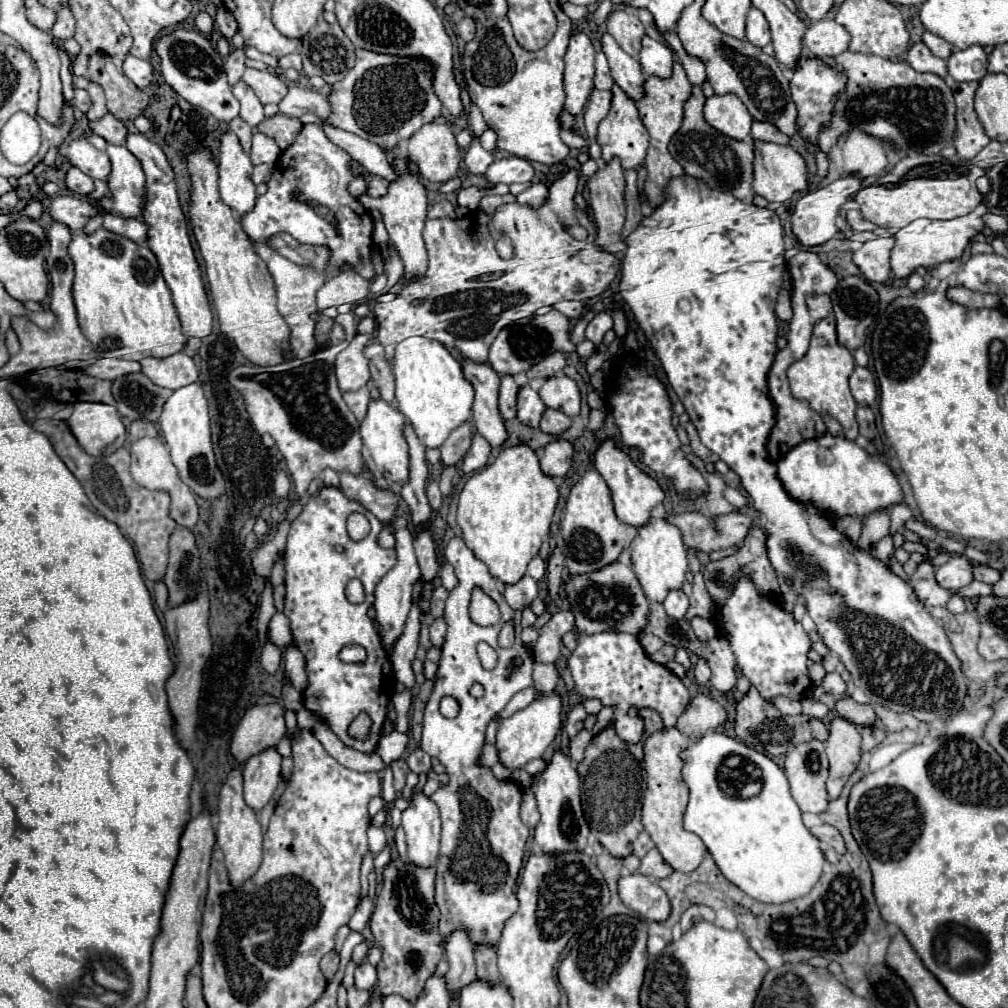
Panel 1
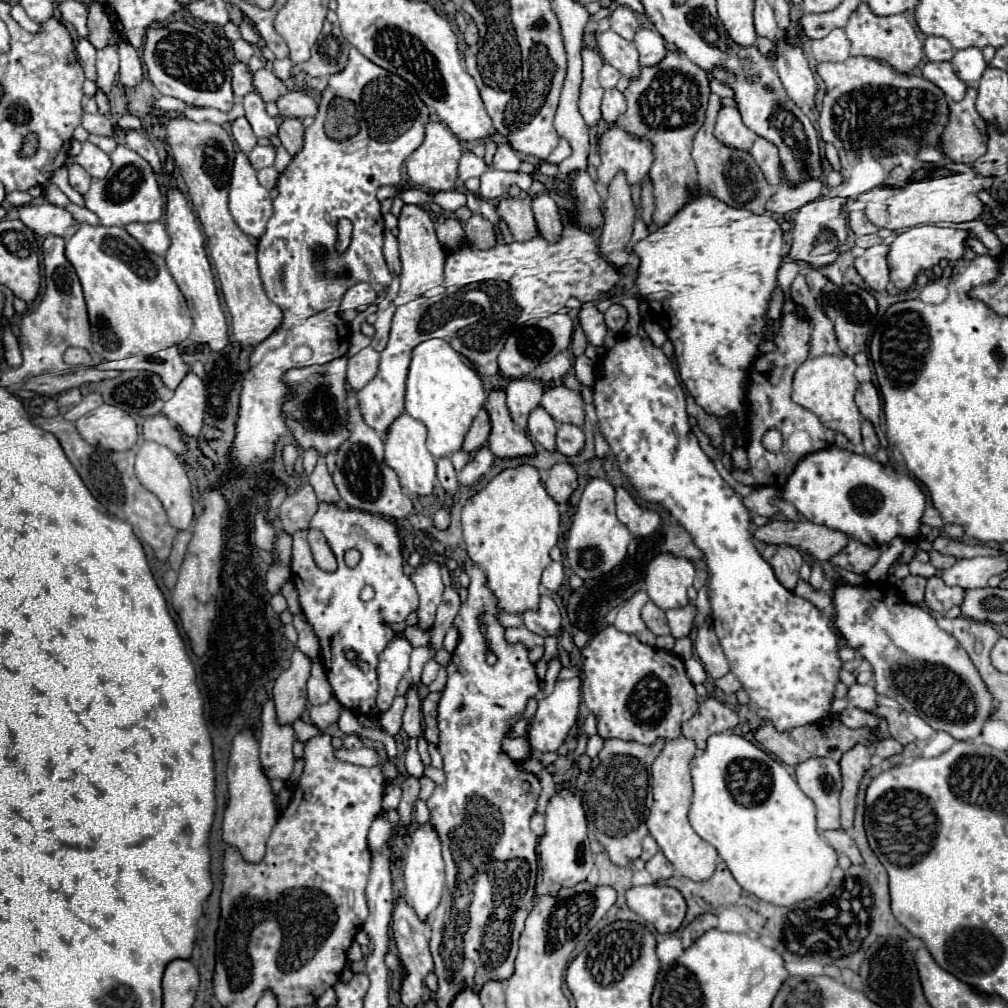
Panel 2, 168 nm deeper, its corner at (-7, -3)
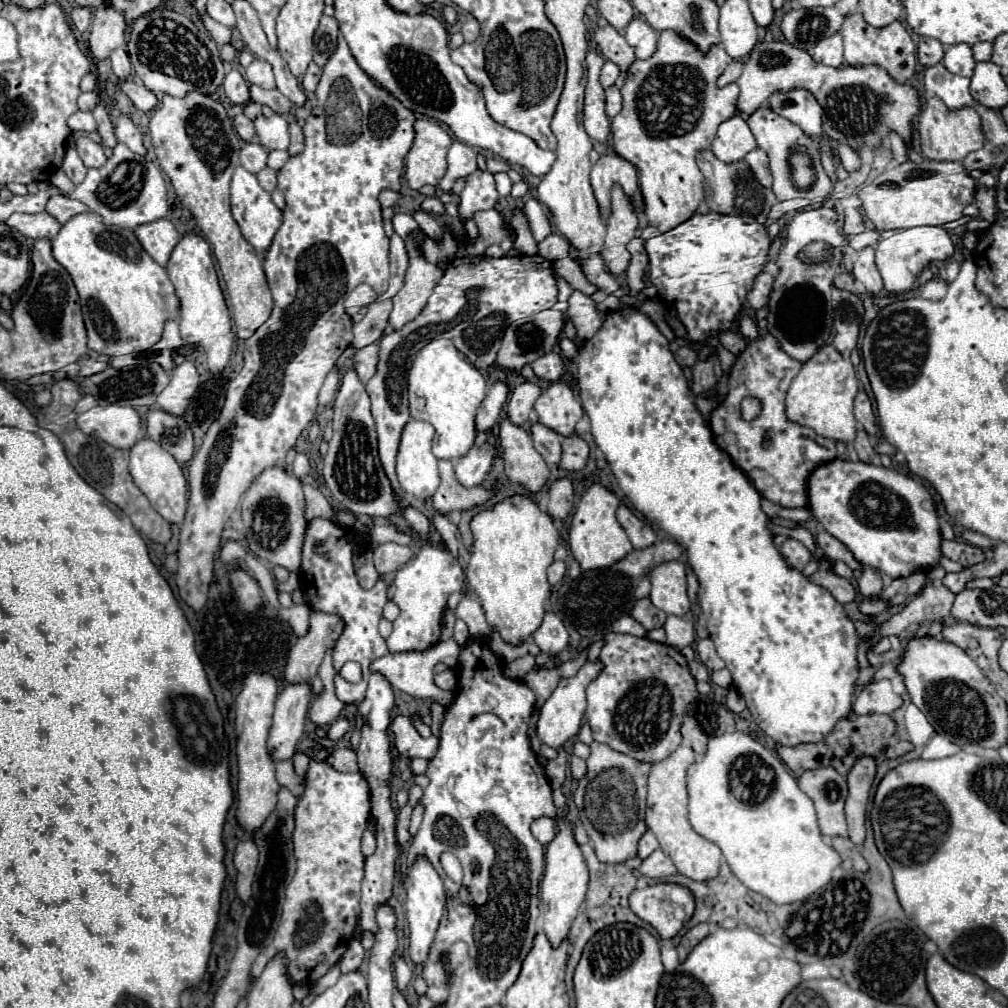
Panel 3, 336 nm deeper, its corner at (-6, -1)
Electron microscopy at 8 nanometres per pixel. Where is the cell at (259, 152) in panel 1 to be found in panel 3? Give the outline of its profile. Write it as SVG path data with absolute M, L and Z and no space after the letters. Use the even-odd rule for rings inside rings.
M246 143L240 151L240 163L250 173L262 171L266 167L266 157L268 157L268 151L258 143Z

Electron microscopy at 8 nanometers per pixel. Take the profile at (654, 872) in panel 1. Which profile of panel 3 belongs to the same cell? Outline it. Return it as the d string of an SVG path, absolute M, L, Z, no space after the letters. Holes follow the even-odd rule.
M660 849L654 851L650 857L646 857L642 861L642 865L638 867L638 871L650 879L662 879L662 877L668 877L668 875L674 875L676 873L676 867L674 863L670 861L670 857L666 857Z

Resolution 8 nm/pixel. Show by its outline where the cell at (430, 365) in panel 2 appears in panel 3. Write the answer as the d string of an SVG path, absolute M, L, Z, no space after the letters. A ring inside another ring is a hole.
M432 339L414 359L408 373L410 415L436 427L434 455L438 459L464 457L476 439L476 409L486 397L486 381L482 373L468 363L448 339Z

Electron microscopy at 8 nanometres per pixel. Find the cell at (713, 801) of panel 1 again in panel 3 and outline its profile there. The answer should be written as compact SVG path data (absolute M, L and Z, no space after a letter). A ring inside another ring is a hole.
M734 731L712 737L704 755L694 753L694 765L688 769L688 799L690 825L694 831L722 849L726 863L748 889L778 905L810 897L832 879L832 871L842 863L840 855L826 845L820 835L812 799L798 789L796 779L784 763L748 733Z

